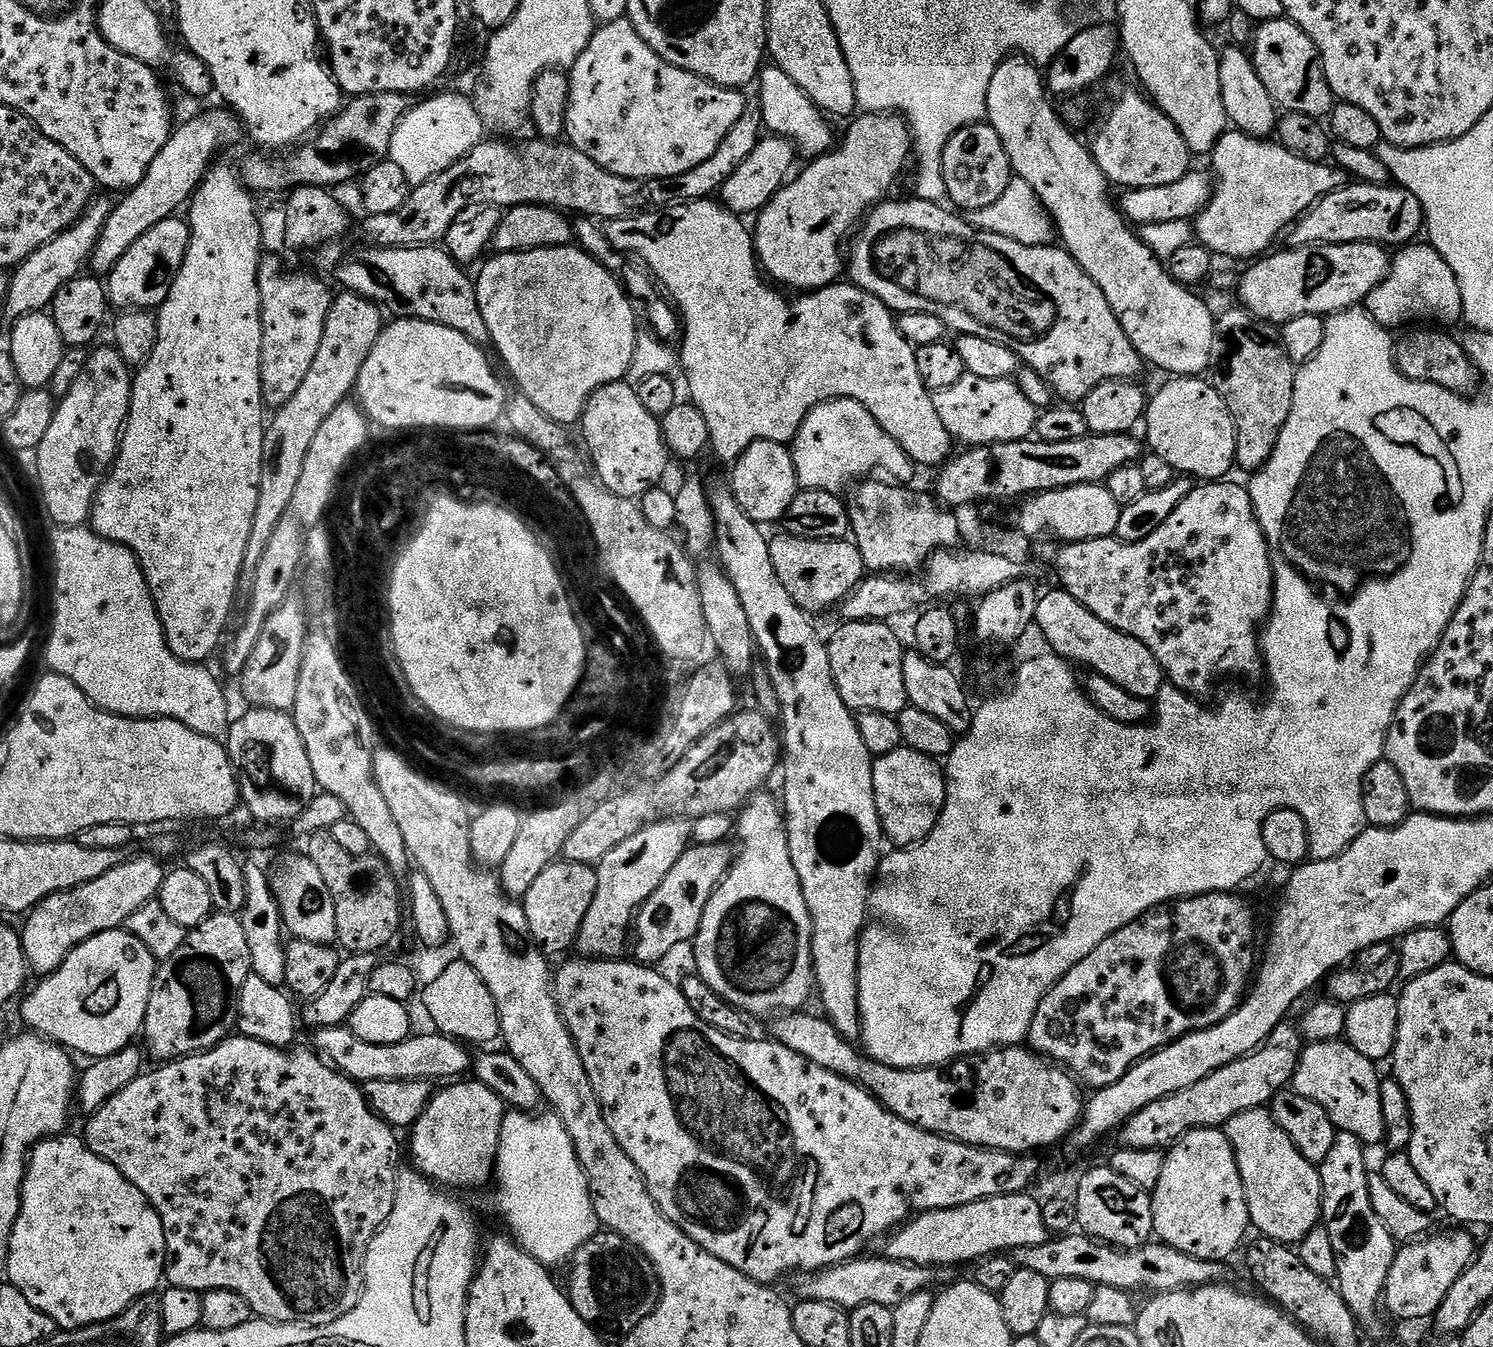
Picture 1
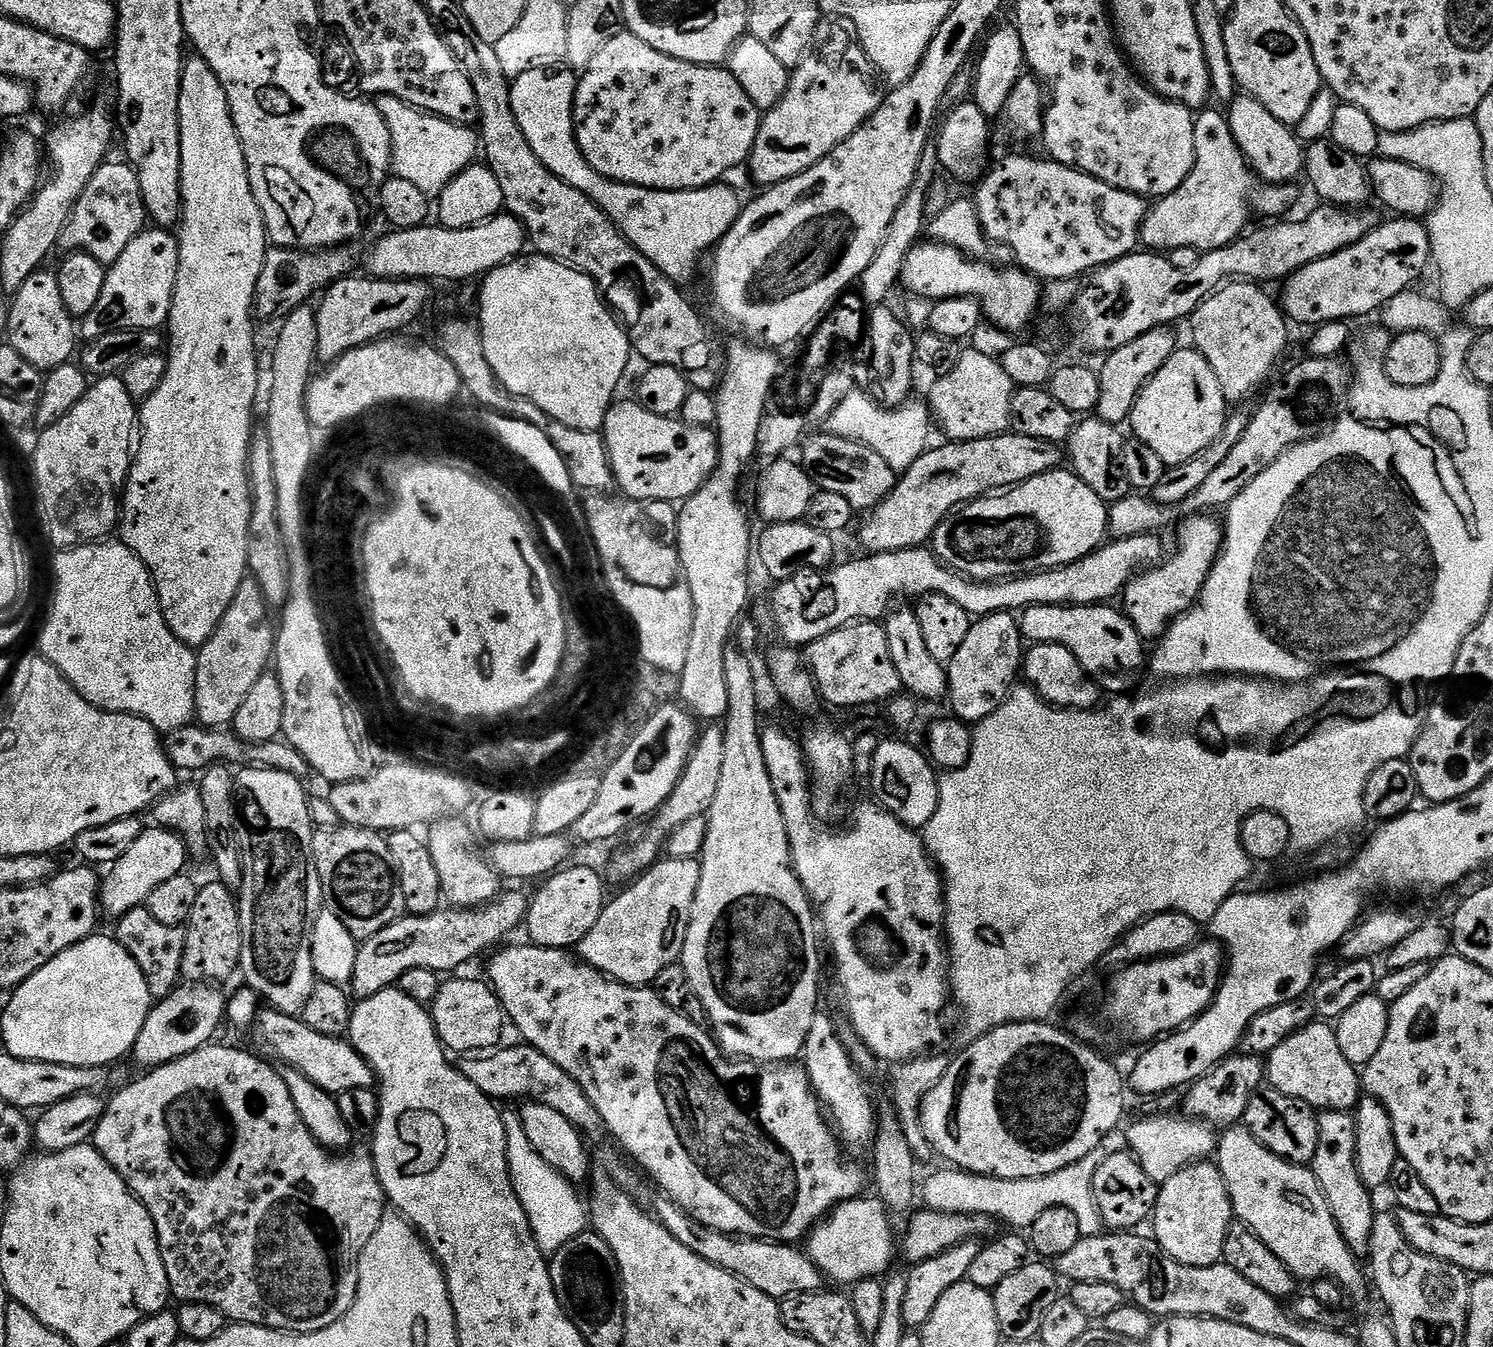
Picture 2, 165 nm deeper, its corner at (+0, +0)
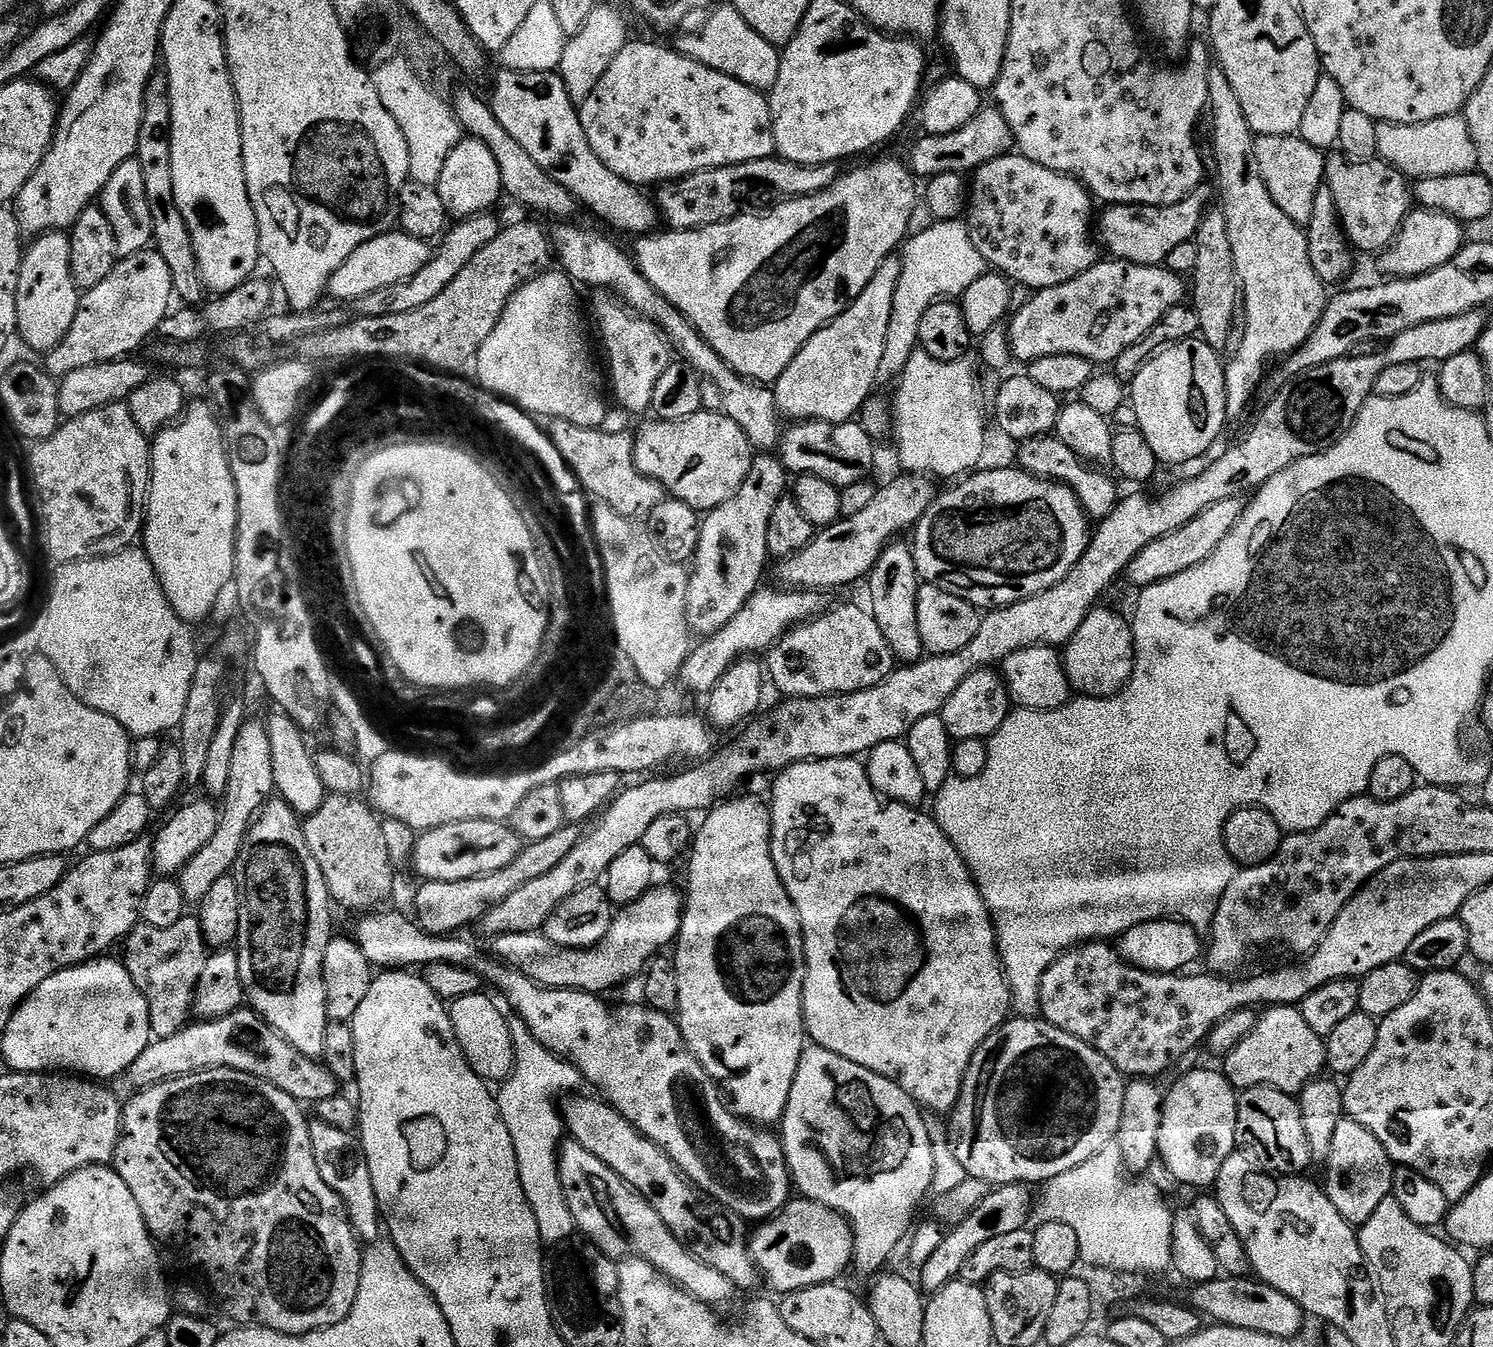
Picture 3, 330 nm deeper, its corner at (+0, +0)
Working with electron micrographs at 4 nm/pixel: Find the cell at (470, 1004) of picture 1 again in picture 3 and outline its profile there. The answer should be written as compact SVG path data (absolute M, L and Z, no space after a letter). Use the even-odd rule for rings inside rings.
M483 991L466 994L462 998L451 1001L450 1015L454 1034L462 1054L468 1059L468 1064L485 1082L503 1082L508 1079L516 1059L514 1046L510 1038L509 1017L500 1013L501 1005L484 996Z

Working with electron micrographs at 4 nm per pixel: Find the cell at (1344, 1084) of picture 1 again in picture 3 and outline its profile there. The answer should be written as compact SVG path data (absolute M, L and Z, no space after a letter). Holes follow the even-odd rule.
M1269 1007L1259 1013L1254 1030L1234 1046L1229 1056L1223 1057L1224 1076L1237 1090L1257 1088L1267 1084L1289 1094L1299 1094L1312 1080L1325 1071L1328 1050L1325 1037L1310 1030L1299 1007Z

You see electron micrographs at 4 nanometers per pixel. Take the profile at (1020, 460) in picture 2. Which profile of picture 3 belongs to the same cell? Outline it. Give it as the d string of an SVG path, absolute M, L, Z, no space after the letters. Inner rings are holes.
M900 474L897 480L892 480L888 485L877 487L874 499L870 501L870 506L862 510L859 514L846 516L836 521L828 528L819 529L813 535L812 540L802 550L798 550L794 555L786 557L775 565L776 576L781 585L788 590L811 590L814 592L824 592L828 588L844 588L847 584L852 584L855 580L863 581L871 573L872 568L878 562L878 558L889 544L897 539L899 532L915 529L916 524L926 514L926 510L932 505L934 491L927 479L915 474Z

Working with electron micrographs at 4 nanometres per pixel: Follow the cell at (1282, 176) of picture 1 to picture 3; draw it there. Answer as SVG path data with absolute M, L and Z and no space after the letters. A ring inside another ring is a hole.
M1201 186L1186 197L1182 202L1170 206L1146 206L1145 204L1113 204L1105 207L1104 213L1098 216L1098 240L1105 249L1109 248L1111 255L1117 260L1134 262L1135 264L1158 264L1163 265L1168 255L1182 242L1195 241L1196 231L1202 222L1205 212L1209 211L1207 187Z

